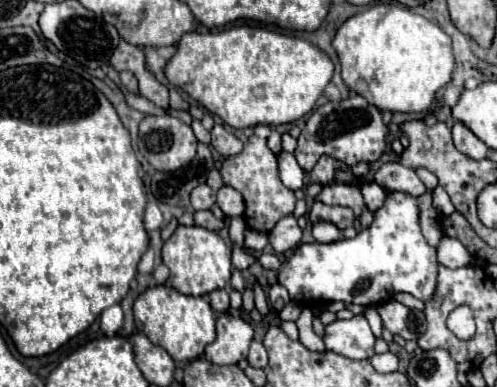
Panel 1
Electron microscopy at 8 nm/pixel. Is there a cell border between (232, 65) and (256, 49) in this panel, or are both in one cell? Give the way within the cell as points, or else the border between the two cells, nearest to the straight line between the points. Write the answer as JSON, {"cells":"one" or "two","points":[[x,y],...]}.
{"cells":"one","points":[[242,45]]}

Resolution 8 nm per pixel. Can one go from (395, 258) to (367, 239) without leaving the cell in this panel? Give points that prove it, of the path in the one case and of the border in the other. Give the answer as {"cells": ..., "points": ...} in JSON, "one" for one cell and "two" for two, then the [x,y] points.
{"cells":"one","points":[[368,255]]}

